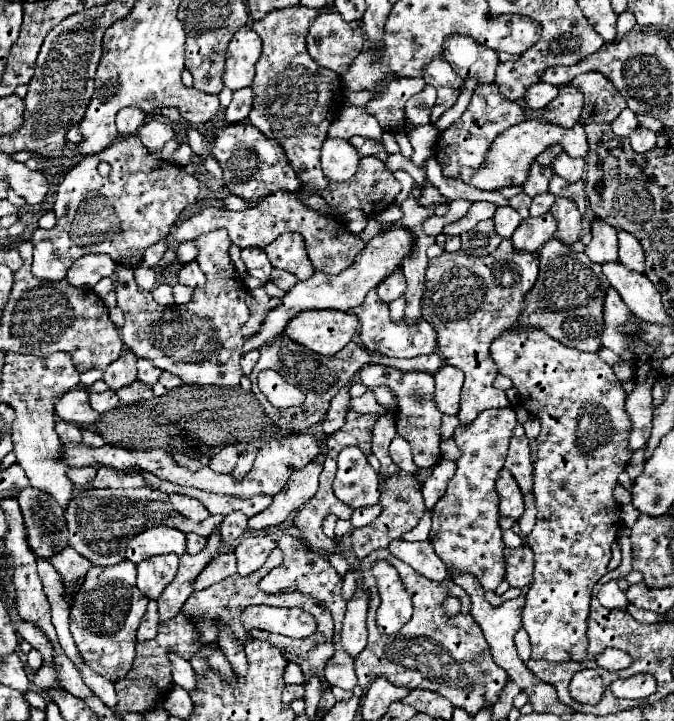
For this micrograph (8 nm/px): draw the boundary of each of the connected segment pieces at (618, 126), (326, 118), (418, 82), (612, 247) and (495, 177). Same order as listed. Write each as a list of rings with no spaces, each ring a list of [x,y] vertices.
[[[624,109],[624,111],[616,117],[616,121],[612,123],[612,131],[614,131],[618,137],[628,137],[636,127],[638,127],[636,115],[634,115],[630,109]]]
[[[302,5],[276,9],[264,19],[254,21],[254,31],[262,39],[262,55],[256,63],[256,77],[252,83],[254,105],[250,111],[250,123],[260,129],[268,139],[278,141],[290,165],[298,173],[302,185],[324,189],[328,179],[320,169],[320,147],[326,141],[326,133],[334,115],[344,103],[340,77],[320,67],[306,51],[308,25],[326,9],[310,9]]]
[[[394,77],[388,81],[388,85],[378,93],[376,99],[372,99],[366,109],[370,115],[374,115],[384,131],[400,131],[404,125],[404,105],[406,101],[420,93],[424,89],[422,77],[418,79],[404,79],[404,77]]]
[[[594,219],[590,225],[592,241],[586,245],[584,253],[594,263],[618,261],[618,233],[612,225],[602,219]]]
[[[522,121],[518,125],[512,125],[510,129],[500,133],[496,137],[496,141],[492,141],[482,169],[462,169],[460,179],[470,187],[488,189],[488,191],[502,189],[508,185],[524,185],[530,163],[552,143],[560,143],[570,157],[586,157],[586,153],[588,153],[586,131],[584,131],[584,125],[580,125],[580,123],[574,125],[572,129],[562,129],[558,125],[544,123],[544,121]]]

